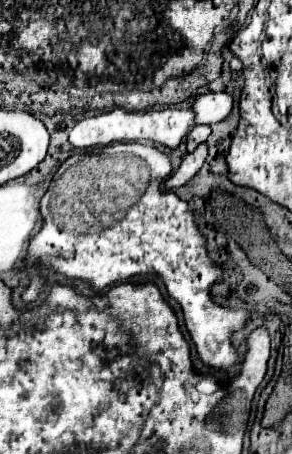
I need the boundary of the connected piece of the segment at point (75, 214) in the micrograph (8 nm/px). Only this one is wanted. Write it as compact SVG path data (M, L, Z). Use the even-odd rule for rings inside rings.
M117 141L93 147L85 153L71 155L55 173L47 193L41 199L41 215L43 215L43 227L37 235L33 235L29 243L29 251L25 257L25 269L29 277L29 285L23 291L23 303L35 303L39 299L39 293L43 291L45 283L49 281L49 273L63 275L71 281L83 281L89 289L95 293L101 293L105 287L111 287L115 283L129 281L133 277L161 277L163 285L167 287L169 297L173 297L185 315L185 325L191 335L191 341L197 347L199 361L207 365L209 369L221 371L225 381L233 375L237 365L237 349L233 345L233 335L241 331L247 321L251 321L249 309L233 309L223 307L219 303L213 303L213 295L209 293L213 283L219 283L223 273L227 271L225 265L219 265L211 259L207 251L207 239L197 227L195 211L189 207L187 201L179 199L175 193L165 191L165 181L169 179L169 173L173 173L169 157L159 151L153 145L145 145L150 141ZM137 161L145 161L145 181L139 181L137 175ZM119 207L127 207L125 217L119 221ZM207 341L217 341L219 351L211 353L207 349Z

